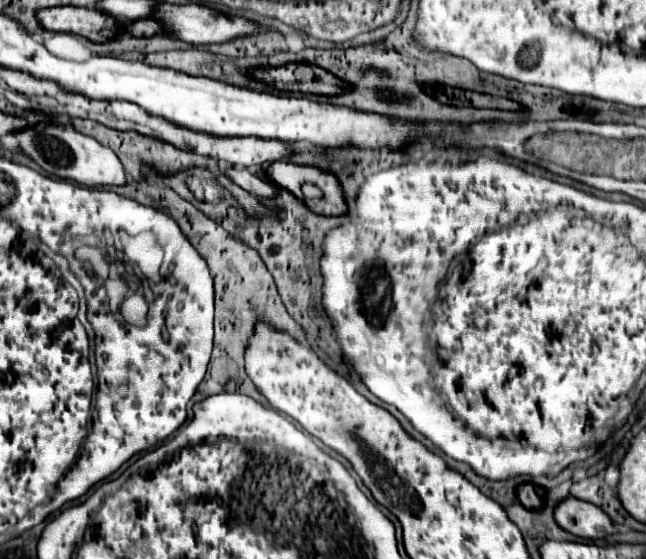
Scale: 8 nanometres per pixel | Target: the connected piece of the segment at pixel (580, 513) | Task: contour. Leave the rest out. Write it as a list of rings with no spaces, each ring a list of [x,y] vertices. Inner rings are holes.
[[[572,496],[560,500],[560,504],[554,508],[554,520],[560,528],[580,538],[596,540],[614,534],[614,524],[610,524],[610,518],[600,508]]]

